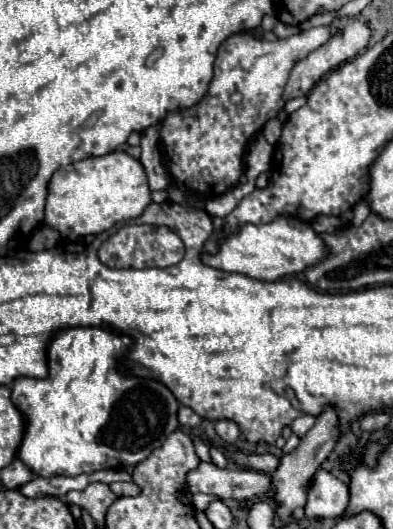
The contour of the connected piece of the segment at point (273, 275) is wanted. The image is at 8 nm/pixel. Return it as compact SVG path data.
M280 215L272 223L266 225L244 225L238 235L220 235L220 251L216 255L202 253L202 261L210 267L242 273L260 281L278 281L286 275L298 275L308 267L322 263L328 257L328 247L324 239L312 229L310 223L300 221L296 217Z

